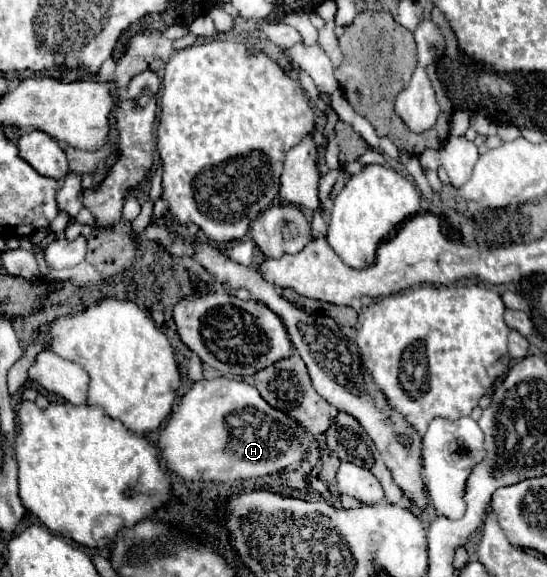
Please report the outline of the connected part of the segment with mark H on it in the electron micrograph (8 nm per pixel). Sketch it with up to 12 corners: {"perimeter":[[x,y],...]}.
{"perimeter":[[203,379],[159,435],[185,481],[301,459],[305,429],[253,385]]}

